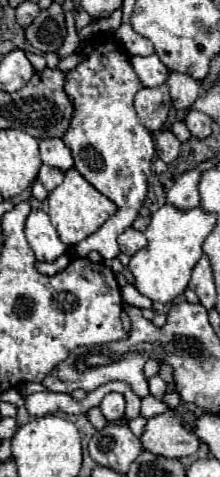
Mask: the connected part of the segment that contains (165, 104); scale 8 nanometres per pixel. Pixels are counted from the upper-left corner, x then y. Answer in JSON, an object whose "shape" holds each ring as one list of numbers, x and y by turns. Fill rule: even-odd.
{"shape":[[166,84,156,86,156,88,142,88,138,90,134,98,136,114,150,132,156,132,164,126,170,112,170,104,172,100,170,100]]}

